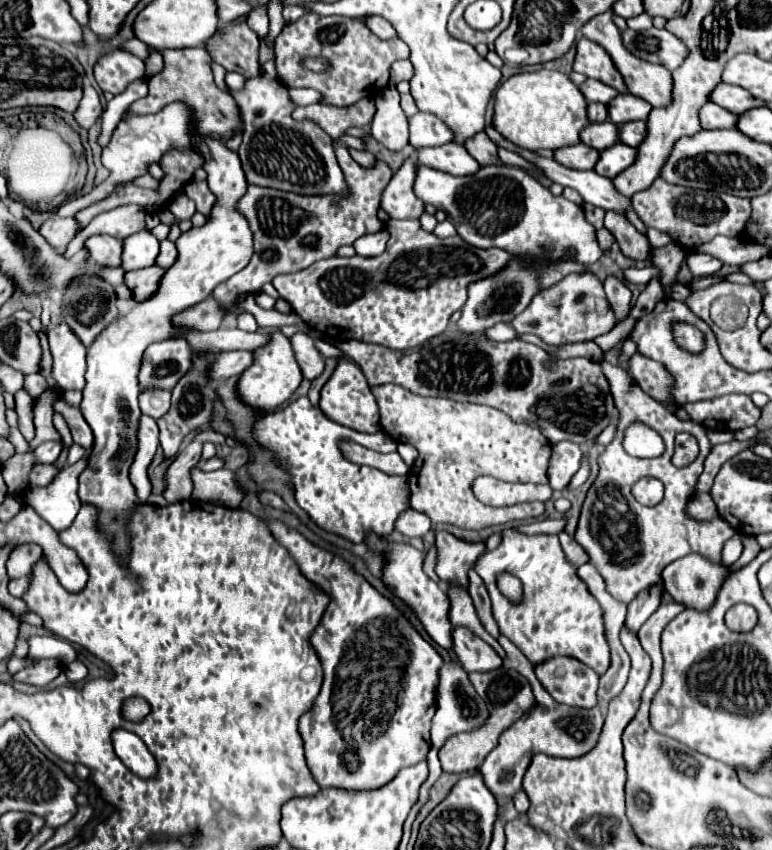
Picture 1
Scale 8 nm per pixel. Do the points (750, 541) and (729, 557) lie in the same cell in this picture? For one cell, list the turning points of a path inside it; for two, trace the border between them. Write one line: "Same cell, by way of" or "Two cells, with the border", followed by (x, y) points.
Two cells, with the border (729, 567), (732, 564), (734, 564), (734, 562), (736, 562), (736, 560), (738, 560), (740, 556), (742, 556), (742, 536), (745, 535)

